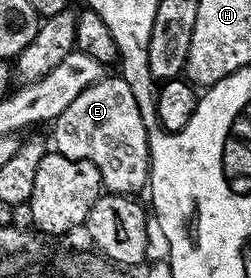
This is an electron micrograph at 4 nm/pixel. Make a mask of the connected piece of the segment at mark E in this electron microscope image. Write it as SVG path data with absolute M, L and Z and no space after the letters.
M120 75L105 76L92 87L85 88L53 122L52 129L54 129L52 145L55 152L66 158L88 159L95 163L101 172L102 186L107 192L131 196L139 194L140 189L147 188L150 171L150 141L147 139L146 129L134 96Z

